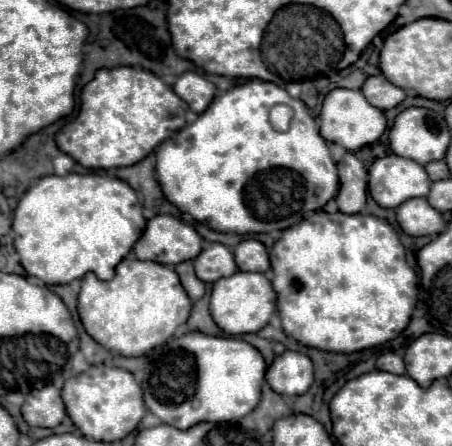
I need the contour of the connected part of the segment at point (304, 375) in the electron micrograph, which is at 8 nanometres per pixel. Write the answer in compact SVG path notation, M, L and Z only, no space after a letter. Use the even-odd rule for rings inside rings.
M290 352L276 356L266 372L266 382L270 388L282 396L300 396L314 382L314 366L306 354Z

